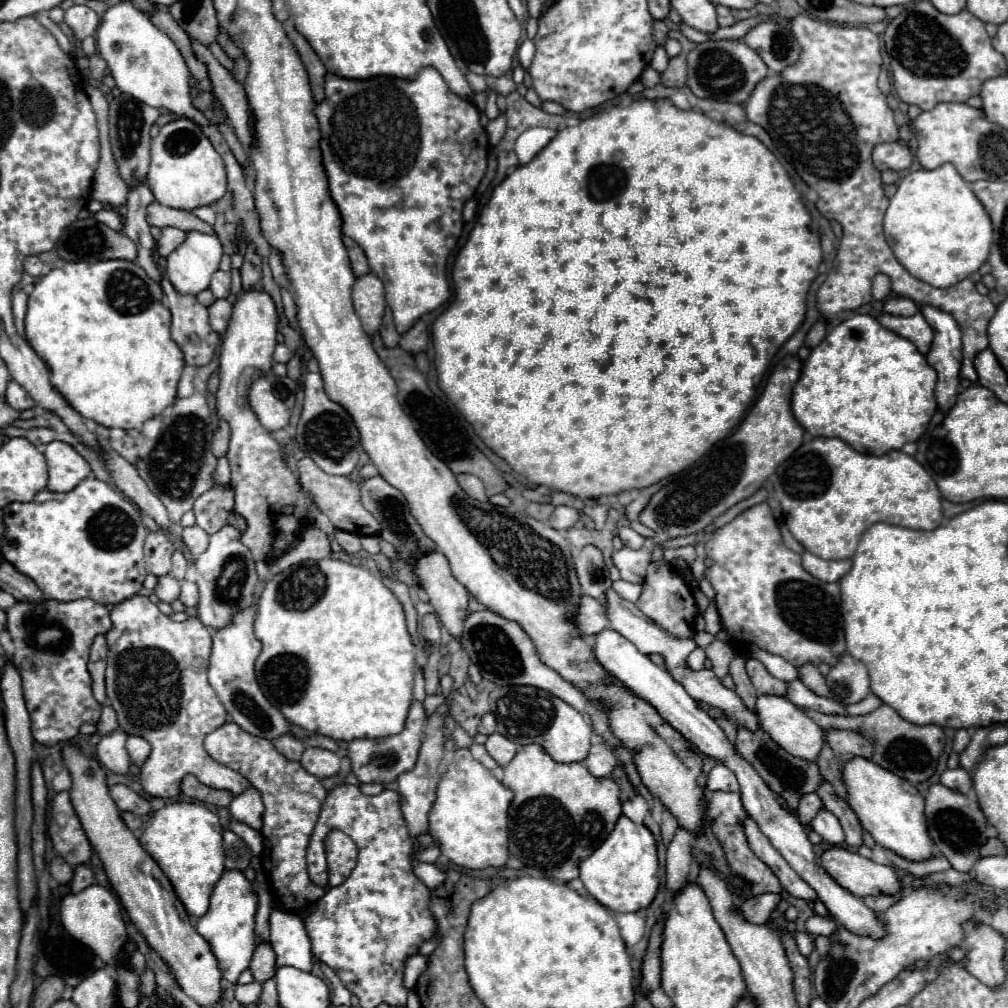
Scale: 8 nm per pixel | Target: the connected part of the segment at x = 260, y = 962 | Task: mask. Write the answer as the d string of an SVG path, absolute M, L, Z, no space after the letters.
M259 943L257 945L249 969L251 969L255 981L259 981L259 983L267 981L275 973L275 953L273 953L269 943Z

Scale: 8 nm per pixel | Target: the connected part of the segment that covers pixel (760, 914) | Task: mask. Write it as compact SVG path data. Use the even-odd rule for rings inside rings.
M763 893L763 895L757 895L757 897L749 897L739 907L739 911L751 923L767 923L769 915L777 909L781 899L783 897L779 893Z

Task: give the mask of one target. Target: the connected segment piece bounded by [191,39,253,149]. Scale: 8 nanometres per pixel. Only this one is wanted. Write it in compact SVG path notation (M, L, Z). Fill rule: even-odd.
M191 39L191 51L201 63L205 63L207 75L211 79L211 87L227 113L229 125L235 129L235 135L245 145L245 149L249 149L253 135L251 135L251 127L249 127L251 115L249 115L249 103L247 103L247 95L243 91L243 83L235 81L231 77L231 73L199 41Z

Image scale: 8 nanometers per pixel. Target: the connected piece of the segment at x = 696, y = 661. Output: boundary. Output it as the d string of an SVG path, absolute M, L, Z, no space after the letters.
M697 647L697 649L695 649L691 655L689 655L687 663L689 663L689 667L691 667L691 669L695 669L695 671L703 669L703 667L705 667L705 651Z

